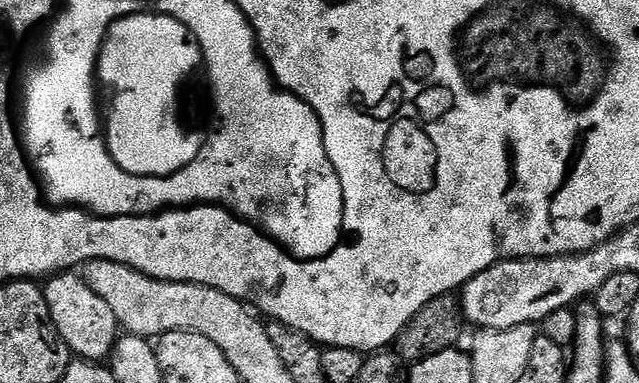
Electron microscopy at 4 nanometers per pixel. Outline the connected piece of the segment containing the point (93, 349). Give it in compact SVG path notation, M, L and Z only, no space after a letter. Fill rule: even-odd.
M65 272L47 279L43 287L46 304L50 304L50 316L54 316L54 328L66 340L77 359L103 363L116 349L118 327L114 311L84 283L83 277L76 272Z

